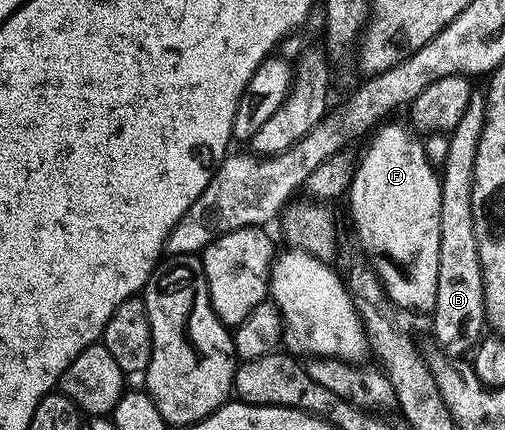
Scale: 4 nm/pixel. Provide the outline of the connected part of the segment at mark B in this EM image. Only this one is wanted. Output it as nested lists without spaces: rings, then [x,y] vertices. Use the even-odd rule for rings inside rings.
[[[471,96],[460,123],[449,134],[448,155],[440,173],[442,202],[440,203],[440,271],[436,279],[436,307],[432,314],[434,337],[447,353],[462,355],[466,345],[479,340],[486,320],[483,305],[482,268],[476,251],[476,233],[472,227],[470,203],[471,179],[478,139],[486,117],[486,99]]]

